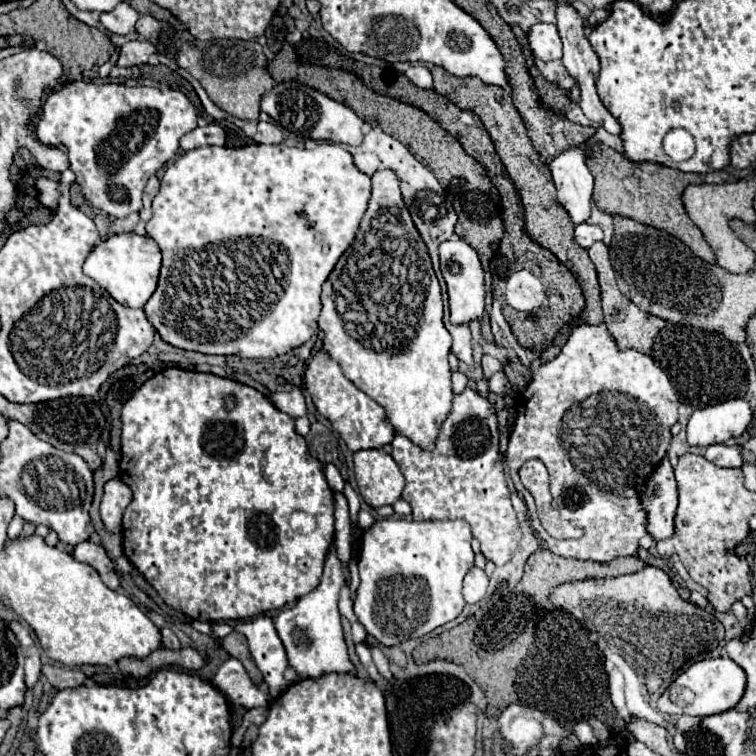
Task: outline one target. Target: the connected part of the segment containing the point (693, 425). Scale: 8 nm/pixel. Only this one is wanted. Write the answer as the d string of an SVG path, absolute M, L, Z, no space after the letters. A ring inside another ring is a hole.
M731 399L719 405L693 411L687 425L689 445L709 447L731 437L741 437L753 421L753 407L745 399Z

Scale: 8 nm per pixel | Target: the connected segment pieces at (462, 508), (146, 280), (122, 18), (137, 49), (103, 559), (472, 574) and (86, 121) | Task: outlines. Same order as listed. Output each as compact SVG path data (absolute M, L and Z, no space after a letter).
M467 387L463 393L457 393L453 397L453 409L443 421L433 449L429 451L421 449L403 435L395 435L391 445L393 445L391 457L395 459L395 463L399 465L407 481L401 497L407 503L411 503L413 519L415 521L465 519L471 525L473 537L481 543L481 553L495 565L505 565L511 559L513 549L517 547L517 541L513 537L513 531L517 529L517 517L511 505L511 497L509 497L511 491L507 487L507 479L503 473L503 461L499 455L499 425L497 425L495 407L485 397L481 397L475 389Z
M135 233L113 235L107 241L101 241L91 255L87 257L83 271L95 279L115 301L125 307L143 307L155 291L157 277L161 269L161 251L151 237L139 237Z
M125 1L119 3L113 11L101 13L101 25L115 35L127 35L135 31L137 19L139 19L139 13Z
M137 39L137 41L129 41L121 47L119 51L119 67L133 67L133 65L143 65L147 63L149 55L155 53L155 45L151 45L149 41Z
M83 541L75 547L73 557L81 563L91 565L93 569L97 569L97 573L101 575L103 583L109 589L117 589L119 587L119 575L115 571L115 563L109 559L109 555L105 553L105 549L101 545L95 545L91 541Z
M473 567L465 575L465 581L463 581L463 597L465 597L465 601L467 603L479 603L487 593L487 585L489 585L489 579L487 579L485 571L479 569L479 567Z
M73 81L61 89L49 91L35 121L35 137L49 147L65 147L71 169L83 191L85 201L109 217L123 219L141 209L141 195L151 175L155 175L179 151L179 137L197 127L197 111L191 101L175 89L125 87L117 83L83 83Z

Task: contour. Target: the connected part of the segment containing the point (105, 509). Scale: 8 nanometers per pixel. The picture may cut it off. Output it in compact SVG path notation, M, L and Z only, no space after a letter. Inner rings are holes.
M113 479L105 483L105 495L101 501L101 519L109 533L121 531L123 513L131 501L133 501L133 493L123 481Z

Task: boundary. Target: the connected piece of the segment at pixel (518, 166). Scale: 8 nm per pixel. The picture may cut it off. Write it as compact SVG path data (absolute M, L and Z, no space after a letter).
M433 67L431 73L433 73L433 81L435 81L433 89L439 95L445 95L447 99L451 99L457 107L461 107L465 111L473 111L483 121L487 133L491 135L491 141L495 143L497 155L501 157L511 181L519 189L519 195L521 195L521 201L523 201L523 207L525 207L525 229L527 229L529 237L535 239L541 247L549 249L581 283L581 289L585 293L587 305L585 305L583 313L577 319L573 319L569 325L565 325L557 333L555 341L551 343L551 347L547 347L541 353L543 361L551 361L551 359L555 359L561 353L563 345L567 343L567 337L569 337L571 329L575 329L581 323L589 323L589 325L603 323L601 295L599 295L601 291L599 291L595 265L589 259L587 249L577 245L575 235L573 235L573 227L575 225L571 225L571 217L567 217L567 211L559 205L559 201L555 201L555 183L551 181L551 171L549 171L549 167L545 163L541 163L537 151L533 149L533 145L531 145L531 141L527 137L523 119L521 119L519 111L513 107L511 91L509 89L501 89L501 87L493 87L493 85L485 85L477 77L465 77L465 79L455 77L455 75L447 73L443 67Z

